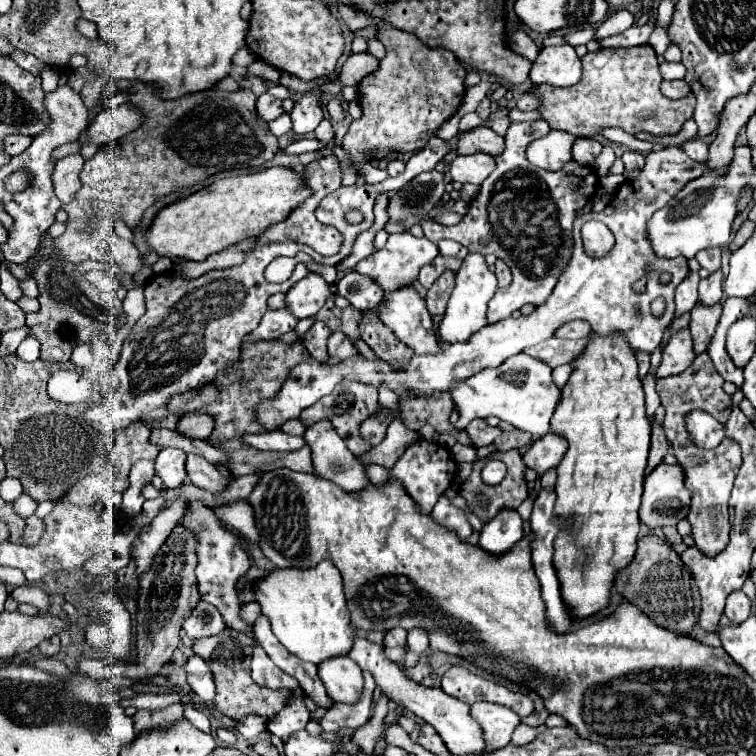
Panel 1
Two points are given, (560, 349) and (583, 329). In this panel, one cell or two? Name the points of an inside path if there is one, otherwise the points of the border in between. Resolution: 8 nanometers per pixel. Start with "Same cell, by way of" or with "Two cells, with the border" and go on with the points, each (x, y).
Two cells, with the border (555, 335), (561, 339), (587, 339)

